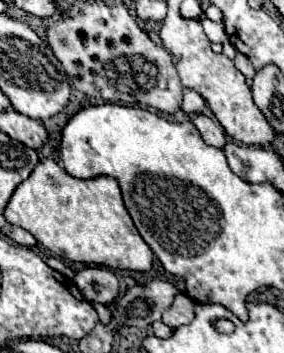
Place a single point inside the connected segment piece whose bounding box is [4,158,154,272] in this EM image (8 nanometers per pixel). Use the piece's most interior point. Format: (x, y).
(85, 221)

